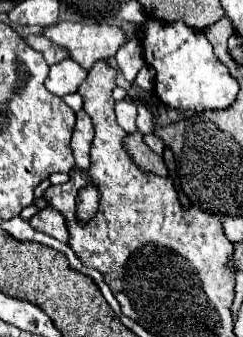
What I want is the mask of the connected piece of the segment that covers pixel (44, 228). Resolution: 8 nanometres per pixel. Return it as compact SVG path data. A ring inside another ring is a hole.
M54 207L40 209L30 219L30 225L34 229L40 229L42 233L46 233L50 237L56 237L58 241L68 243L68 229L66 229L66 223L64 223L64 215L60 215L60 211L56 211Z

